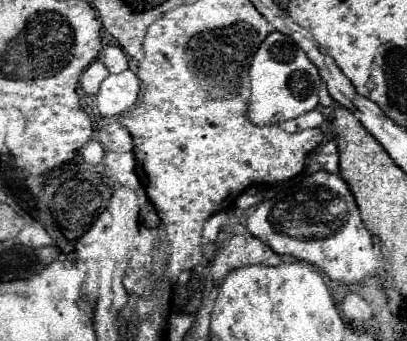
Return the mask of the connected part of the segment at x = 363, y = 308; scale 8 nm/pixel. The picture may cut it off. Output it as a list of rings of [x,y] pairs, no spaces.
[[[357,293],[347,295],[347,299],[343,303],[343,313],[347,319],[351,319],[355,323],[365,323],[367,319],[371,319],[371,307]]]

